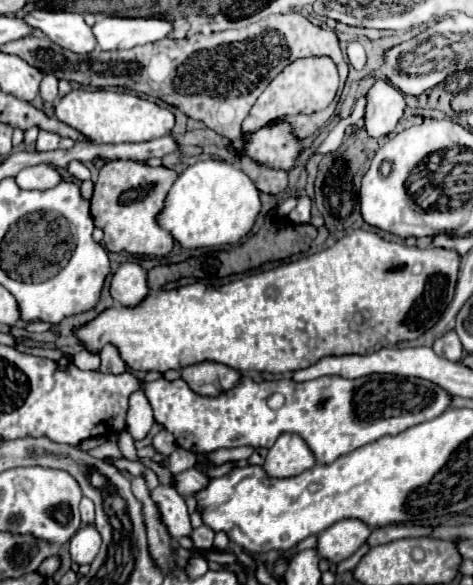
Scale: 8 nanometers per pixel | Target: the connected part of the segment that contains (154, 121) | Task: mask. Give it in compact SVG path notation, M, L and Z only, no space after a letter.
M75 88L67 96L59 98L55 116L91 138L97 144L121 144L121 142L145 142L161 138L171 132L175 118L173 114L153 100L135 96L131 92L113 90L81 90Z

